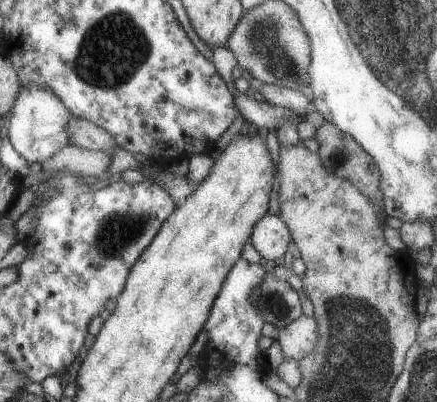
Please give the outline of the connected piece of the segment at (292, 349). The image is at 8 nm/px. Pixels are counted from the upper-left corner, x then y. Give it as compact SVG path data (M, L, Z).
M299 316L282 329L278 329L278 342L285 358L299 362L316 345L318 334L313 317Z

